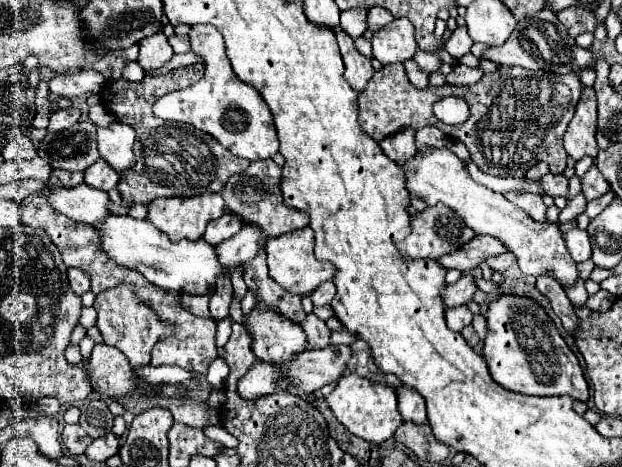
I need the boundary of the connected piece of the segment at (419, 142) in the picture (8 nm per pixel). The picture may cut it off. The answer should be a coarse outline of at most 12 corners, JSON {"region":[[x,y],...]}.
{"region":[[437,127],[416,131],[416,148],[445,147],[447,135]]}

